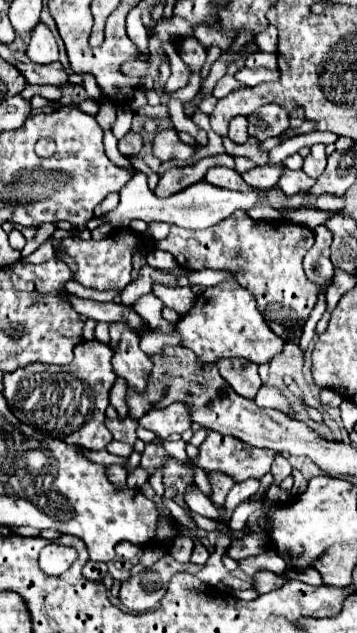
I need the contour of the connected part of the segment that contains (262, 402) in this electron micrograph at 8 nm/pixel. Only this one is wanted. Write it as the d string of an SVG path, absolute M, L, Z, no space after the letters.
M263 385L255 397L255 403L259 407L269 407L269 409L277 409L277 411L283 411L285 415L291 417L291 405L289 405L289 399L277 389L277 387L269 387L269 385Z

